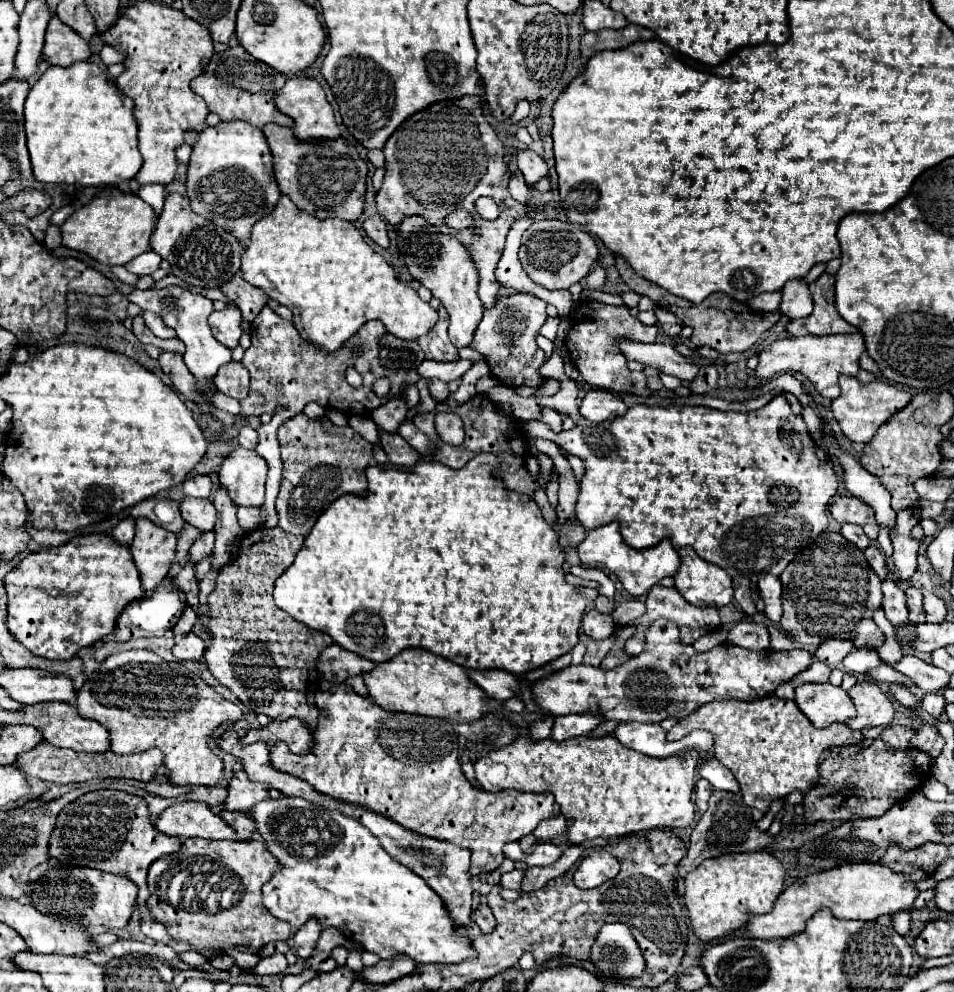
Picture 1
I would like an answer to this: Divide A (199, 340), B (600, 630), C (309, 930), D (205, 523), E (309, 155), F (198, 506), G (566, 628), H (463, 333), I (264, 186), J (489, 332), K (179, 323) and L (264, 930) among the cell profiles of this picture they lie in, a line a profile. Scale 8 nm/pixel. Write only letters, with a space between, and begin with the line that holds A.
A K
B
C
D F
E
G
H
I
J
L

